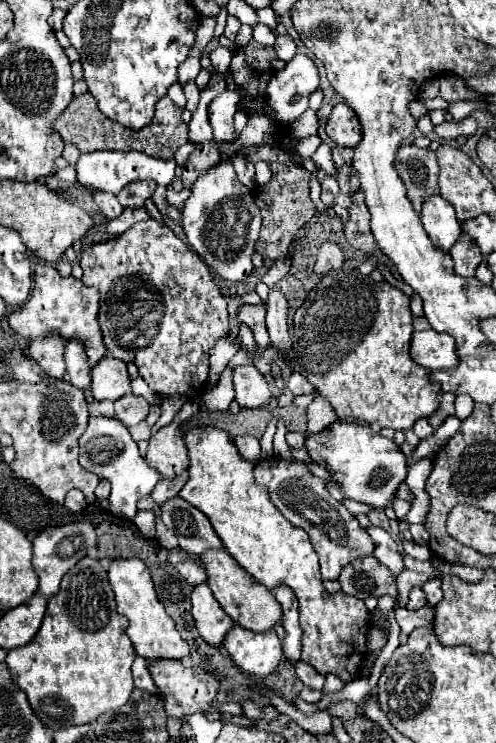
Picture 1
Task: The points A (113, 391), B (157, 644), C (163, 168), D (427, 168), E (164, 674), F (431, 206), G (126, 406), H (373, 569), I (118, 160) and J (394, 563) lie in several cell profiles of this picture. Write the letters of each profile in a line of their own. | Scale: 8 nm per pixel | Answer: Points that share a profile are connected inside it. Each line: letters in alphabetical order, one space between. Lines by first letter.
A
B
C I
D
E
F
G
H
J

